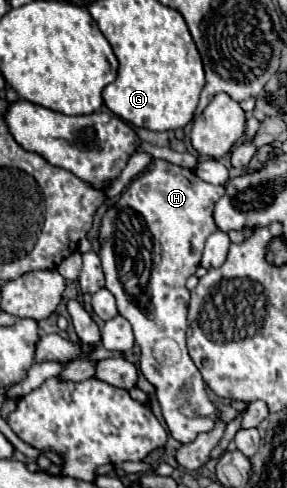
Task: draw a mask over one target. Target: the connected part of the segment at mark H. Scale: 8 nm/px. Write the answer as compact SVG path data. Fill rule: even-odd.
M155 160L119 200L107 206L101 218L99 256L105 288L115 296L119 314L133 326L135 342L141 348L139 370L157 390L157 402L171 436L183 444L193 442L201 432L209 432L219 420L201 372L185 346L189 306L185 280L199 268L203 244L217 230L213 206L223 194L223 186L203 182L193 170Z

